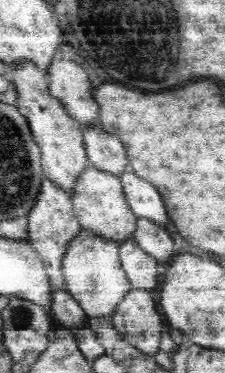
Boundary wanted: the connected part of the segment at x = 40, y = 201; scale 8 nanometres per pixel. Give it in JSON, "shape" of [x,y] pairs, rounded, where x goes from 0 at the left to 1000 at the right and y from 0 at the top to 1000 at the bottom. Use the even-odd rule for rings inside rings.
{"shape":[[[200,480],[178,501],[173,528],[160,528],[160,547],[120,574],[124,635],[147,668],[178,684],[178,694],[204,713],[204,732],[222,751],[227,772],[284,775],[293,751],[276,732],[276,700],[284,678],[298,678],[302,657],[356,627],[360,603],[338,587],[333,560],[320,550],[316,515],[253,501],[213,480]]]}

